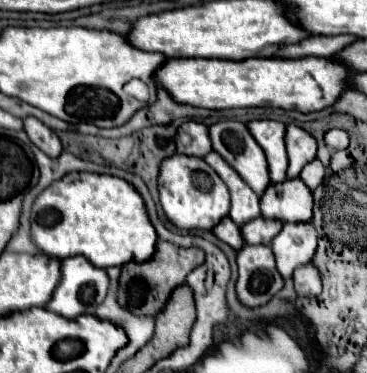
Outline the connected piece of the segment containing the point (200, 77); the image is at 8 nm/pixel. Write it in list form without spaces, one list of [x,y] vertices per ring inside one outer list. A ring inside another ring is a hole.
[[[255,57],[247,61],[219,61],[219,59],[167,59],[155,71],[155,83],[163,87],[173,101],[205,109],[235,109],[235,107],[281,107],[295,109],[301,113],[321,111],[335,103],[339,93],[347,91],[343,81],[349,77],[349,69],[321,57],[303,57],[303,59],[277,59],[277,57]]]

